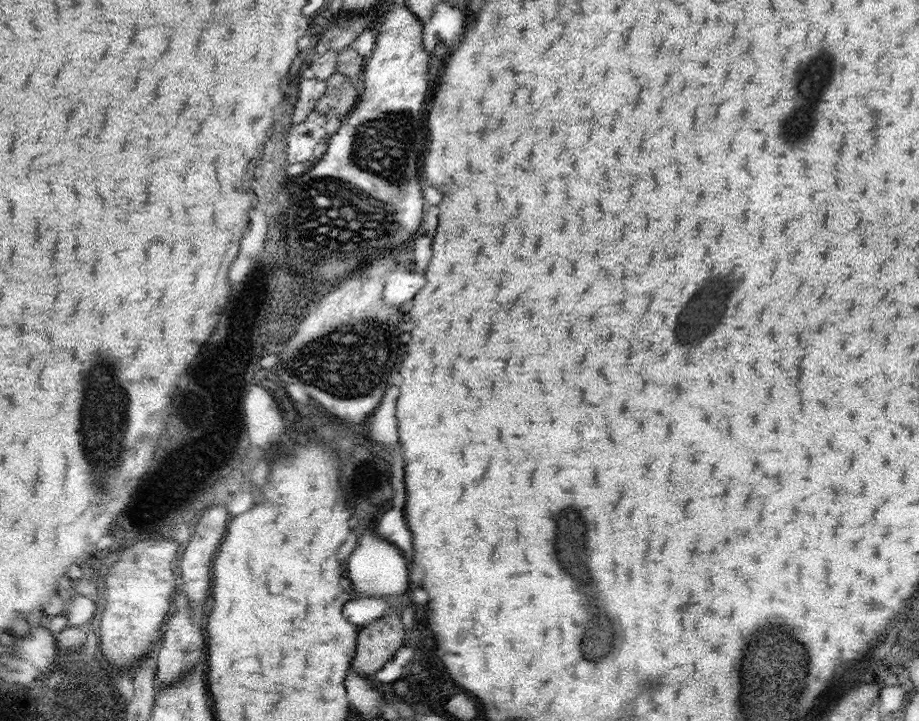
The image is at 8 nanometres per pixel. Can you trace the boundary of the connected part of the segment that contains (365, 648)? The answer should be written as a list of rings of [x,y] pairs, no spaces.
[[[387,614],[381,620],[371,622],[357,634],[357,650],[353,656],[353,670],[359,670],[365,678],[373,680],[373,674],[383,668],[397,650],[405,644],[403,624],[397,614]]]

